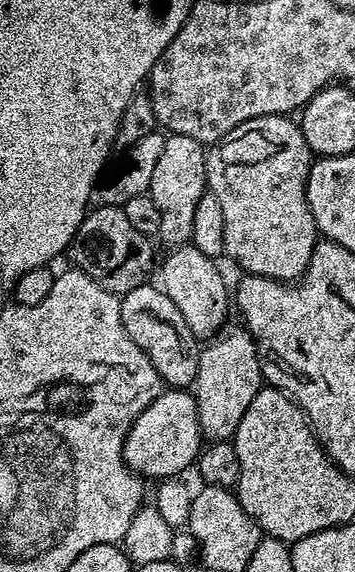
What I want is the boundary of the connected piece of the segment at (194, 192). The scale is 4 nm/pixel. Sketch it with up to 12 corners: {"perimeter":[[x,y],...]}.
{"perimeter":[[166,136],[149,196],[160,240],[186,244],[207,192],[206,146]]}

